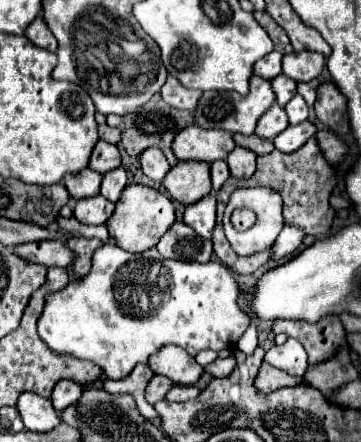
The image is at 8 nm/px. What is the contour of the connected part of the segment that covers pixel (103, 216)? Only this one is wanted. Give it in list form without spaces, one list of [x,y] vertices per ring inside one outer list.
[[[102,195],[80,199],[74,209],[74,217],[84,225],[104,225],[114,213],[114,203]]]

